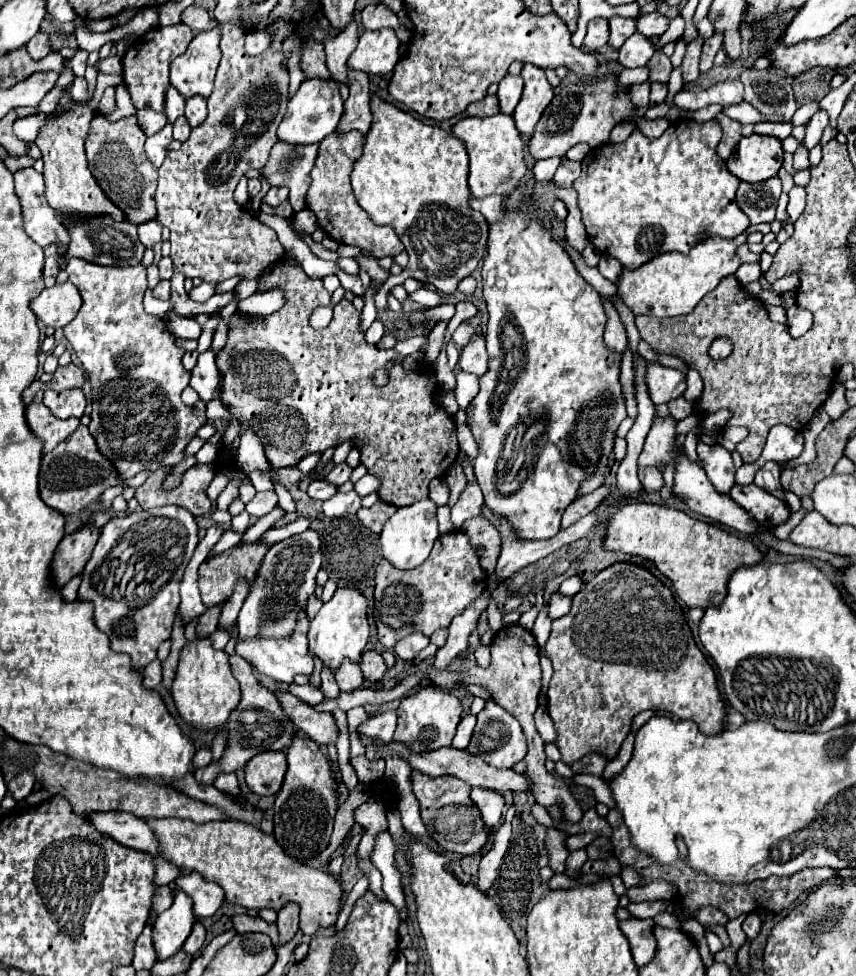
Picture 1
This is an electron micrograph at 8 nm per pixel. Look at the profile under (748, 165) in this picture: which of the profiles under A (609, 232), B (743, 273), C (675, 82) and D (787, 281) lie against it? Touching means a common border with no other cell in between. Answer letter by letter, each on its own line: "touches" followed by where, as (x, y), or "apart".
A: touches (731, 172)
B: apart
C: apart
D: apart

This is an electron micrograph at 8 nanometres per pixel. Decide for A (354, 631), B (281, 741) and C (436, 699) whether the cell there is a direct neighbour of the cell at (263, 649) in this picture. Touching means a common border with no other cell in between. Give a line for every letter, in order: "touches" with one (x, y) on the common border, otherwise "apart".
A: touches (308, 638)
B: touches (245, 659)
C: apart

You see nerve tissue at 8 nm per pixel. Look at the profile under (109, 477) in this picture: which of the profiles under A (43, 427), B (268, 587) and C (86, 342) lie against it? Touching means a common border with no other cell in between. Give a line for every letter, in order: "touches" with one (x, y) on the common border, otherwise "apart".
A: touches (63, 440)
B: apart
C: touches (102, 454)

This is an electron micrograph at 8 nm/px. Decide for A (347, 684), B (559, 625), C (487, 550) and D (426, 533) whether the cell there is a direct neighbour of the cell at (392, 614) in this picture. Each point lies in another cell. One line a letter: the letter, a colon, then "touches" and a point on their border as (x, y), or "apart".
A: apart
B: apart
C: touches (476, 551)
D: touches (416, 566)

